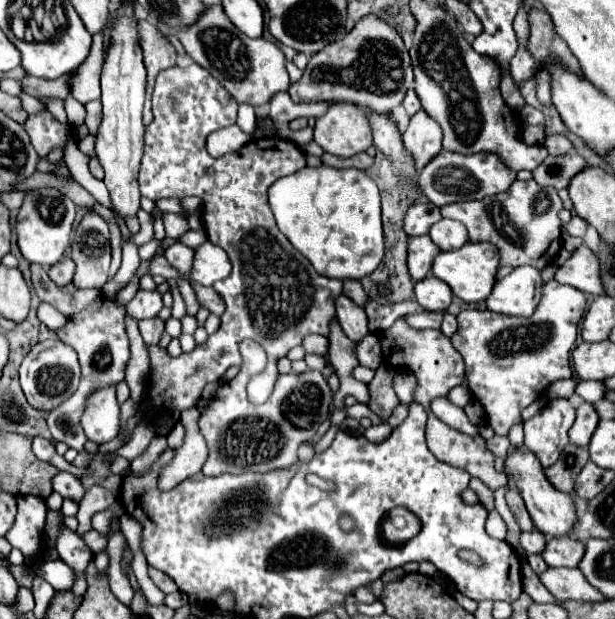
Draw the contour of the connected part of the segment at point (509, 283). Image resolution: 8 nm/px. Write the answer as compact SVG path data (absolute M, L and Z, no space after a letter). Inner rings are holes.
M517 267L493 285L491 295L485 299L487 309L511 317L529 317L539 303L541 287L541 273L535 267Z

